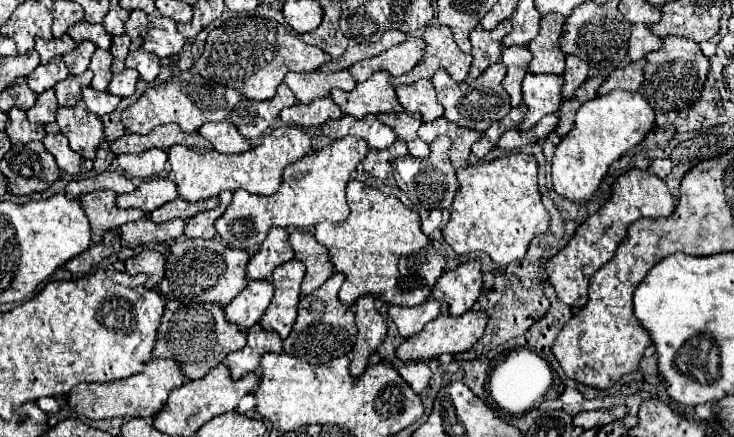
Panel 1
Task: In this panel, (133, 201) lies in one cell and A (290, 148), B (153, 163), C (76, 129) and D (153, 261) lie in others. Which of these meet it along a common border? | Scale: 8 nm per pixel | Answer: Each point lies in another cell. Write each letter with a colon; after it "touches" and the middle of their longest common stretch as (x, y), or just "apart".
A: touches (176, 185)
B: touches (151, 178)
C: apart
D: apart

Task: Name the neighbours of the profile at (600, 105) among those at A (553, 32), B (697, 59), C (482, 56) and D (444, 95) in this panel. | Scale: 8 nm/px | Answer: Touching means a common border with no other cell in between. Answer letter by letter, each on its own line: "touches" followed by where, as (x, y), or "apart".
A: apart
B: touches (647, 99)
C: apart
D: apart

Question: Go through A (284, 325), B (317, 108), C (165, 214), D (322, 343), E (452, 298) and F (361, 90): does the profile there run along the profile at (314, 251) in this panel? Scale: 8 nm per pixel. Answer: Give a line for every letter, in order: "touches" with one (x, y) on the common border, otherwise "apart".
A: touches (304, 273)
B: apart
C: apart
D: touches (320, 285)
E: apart
F: apart

